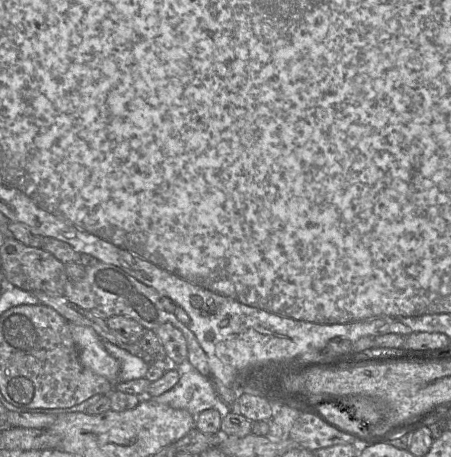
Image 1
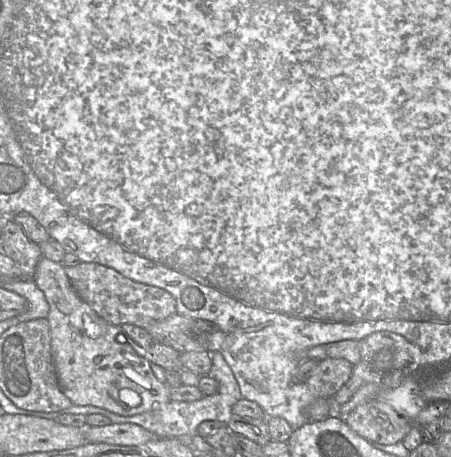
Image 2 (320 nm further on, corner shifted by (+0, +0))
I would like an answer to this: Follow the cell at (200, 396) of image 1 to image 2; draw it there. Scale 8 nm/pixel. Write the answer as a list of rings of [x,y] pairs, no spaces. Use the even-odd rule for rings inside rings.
[[[220,351],[210,352],[212,368],[208,374],[218,381],[218,391],[213,395],[205,395],[201,399],[192,402],[179,402],[170,400],[167,403],[155,407],[149,412],[134,416],[123,416],[127,423],[136,424],[160,438],[177,438],[183,435],[196,435],[197,427],[203,421],[215,421],[221,425],[227,425],[232,416],[233,405],[242,398],[237,380]]]

